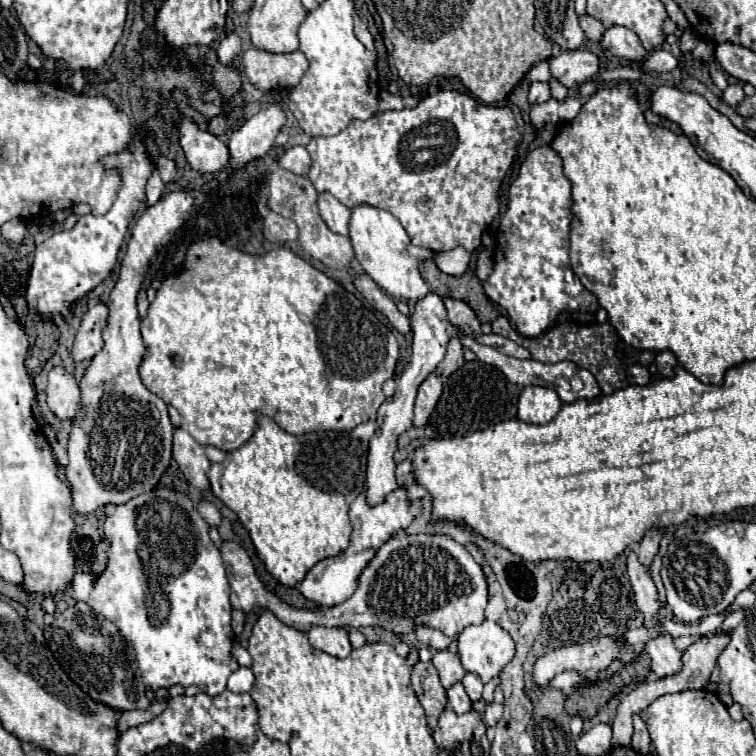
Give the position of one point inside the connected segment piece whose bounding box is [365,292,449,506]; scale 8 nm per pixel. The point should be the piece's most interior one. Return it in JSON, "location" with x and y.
{"location":[430,325]}

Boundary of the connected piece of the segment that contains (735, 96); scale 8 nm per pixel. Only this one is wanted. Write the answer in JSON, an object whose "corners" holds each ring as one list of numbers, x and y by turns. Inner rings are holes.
{"corners":[[740,84,729,85,723,92,721,99,729,106,735,108,745,97,744,90]]}

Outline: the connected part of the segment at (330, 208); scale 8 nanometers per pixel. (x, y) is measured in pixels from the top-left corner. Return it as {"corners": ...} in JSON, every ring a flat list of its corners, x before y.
{"corners":[[319,194,317,204,319,204,321,218,329,226,329,230,333,230,341,236,349,236,349,214,351,214,351,210,347,206,343,206,331,194]]}

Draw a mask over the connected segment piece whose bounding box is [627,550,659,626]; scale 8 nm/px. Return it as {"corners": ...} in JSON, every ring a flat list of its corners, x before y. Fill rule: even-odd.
{"corners":[[631,550,629,556,627,556,627,572,629,572,629,578,631,578,637,608,645,614,645,626,651,626,653,616,659,608,657,588,655,588,651,576,649,576,649,570,645,570,645,566,641,566,641,562,637,560,635,550]]}

